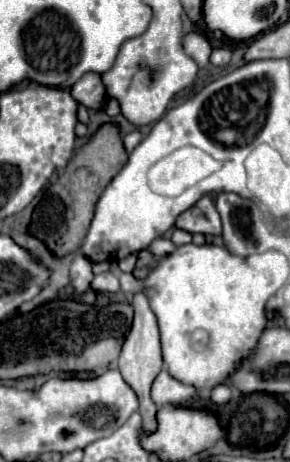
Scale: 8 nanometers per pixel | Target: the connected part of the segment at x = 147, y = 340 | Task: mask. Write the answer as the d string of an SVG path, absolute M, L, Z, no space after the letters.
M144 292L134 294L132 306L134 306L134 322L132 322L132 328L130 328L126 340L124 340L124 346L122 346L122 352L120 352L120 358L118 358L118 370L122 372L128 386L140 398L140 414L144 416L144 422L142 422L144 432L152 432L156 428L156 422L154 422L156 406L150 400L150 386L152 386L154 378L158 376L158 372L164 366L162 354L160 354L160 334L158 334L156 316L154 316L154 312L150 308L150 300L148 300L148 296Z

